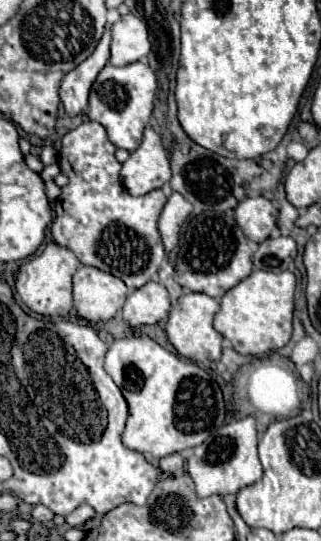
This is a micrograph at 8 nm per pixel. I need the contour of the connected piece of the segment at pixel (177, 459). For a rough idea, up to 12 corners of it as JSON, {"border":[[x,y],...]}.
{"border":[[179,453],[159,461],[165,475],[183,473],[183,457]]}

